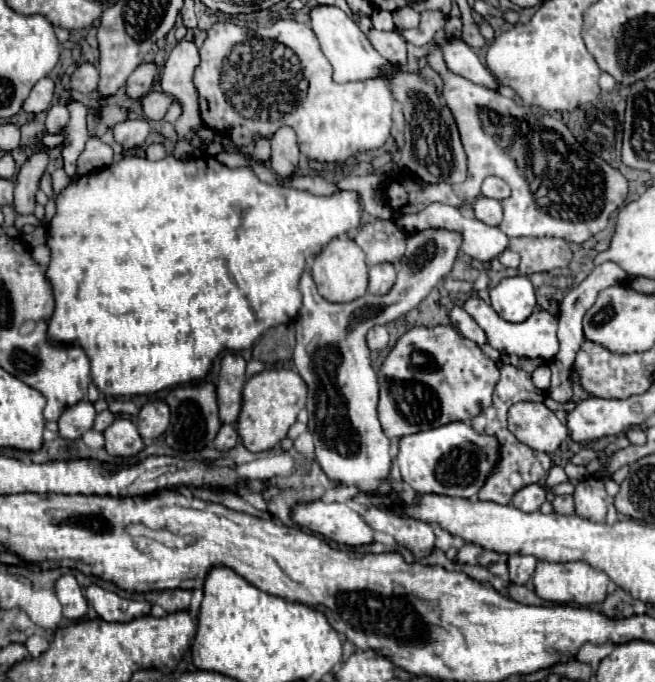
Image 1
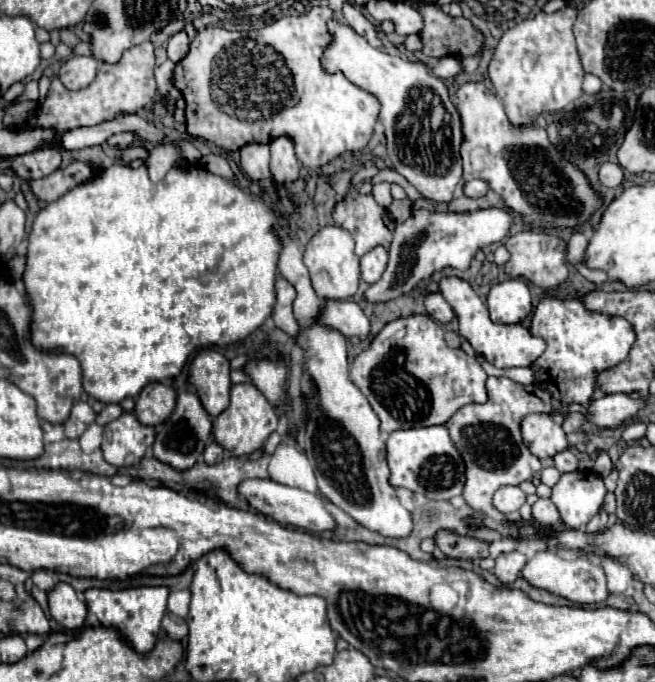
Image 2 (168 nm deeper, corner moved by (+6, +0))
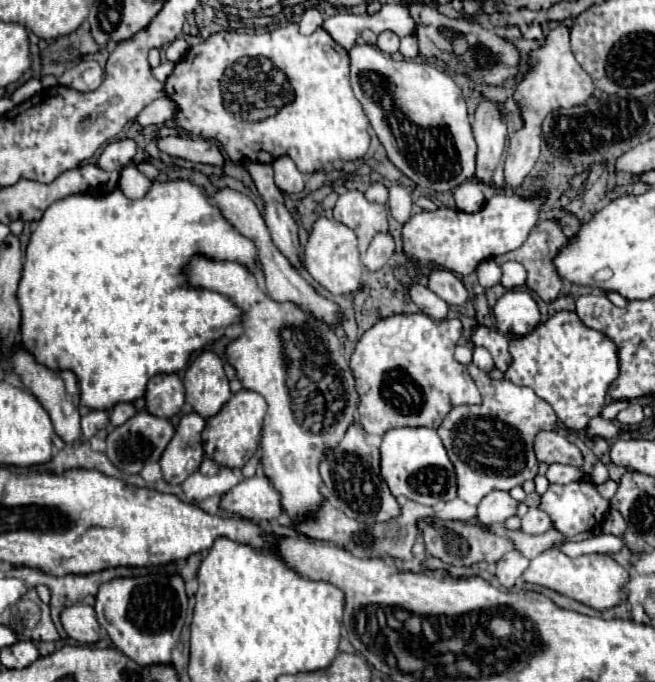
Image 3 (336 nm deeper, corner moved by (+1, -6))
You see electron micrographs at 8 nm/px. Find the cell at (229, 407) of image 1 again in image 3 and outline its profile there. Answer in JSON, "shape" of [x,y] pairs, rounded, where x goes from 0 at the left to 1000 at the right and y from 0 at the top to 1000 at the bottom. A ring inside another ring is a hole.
{"shape":[[[307,515],[298,523],[279,562],[285,591],[313,614],[331,609],[356,579],[340,544],[340,529],[325,515]]]}

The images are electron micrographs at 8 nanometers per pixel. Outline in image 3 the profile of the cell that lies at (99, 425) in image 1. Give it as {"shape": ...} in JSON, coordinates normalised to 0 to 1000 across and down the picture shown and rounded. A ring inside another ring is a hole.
{"shape":[[[182,591],[169,603],[169,623],[188,623],[203,609],[206,609],[206,597],[200,591]]]}

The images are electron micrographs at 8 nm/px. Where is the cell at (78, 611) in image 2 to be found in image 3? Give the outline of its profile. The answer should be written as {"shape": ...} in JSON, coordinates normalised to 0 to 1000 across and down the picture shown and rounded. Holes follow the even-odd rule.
{"shape":[[[108,887],[93,896],[93,913],[102,931],[121,943],[145,943],[154,937],[154,919],[139,887]]]}

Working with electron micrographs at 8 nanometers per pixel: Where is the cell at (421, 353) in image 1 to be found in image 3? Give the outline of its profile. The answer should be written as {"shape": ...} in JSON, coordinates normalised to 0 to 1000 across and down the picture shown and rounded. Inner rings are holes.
{"shape":[[[649,459],[634,462],[600,462],[573,474],[542,506],[536,521],[536,547],[542,556],[542,570],[548,576],[548,617],[560,635],[588,638],[594,629],[606,626],[661,626],[667,629],[673,617],[685,609],[689,600],[698,594],[731,594],[734,573],[728,570],[725,559],[716,553],[710,535],[695,529],[692,515],[704,494],[704,471],[701,468],[679,468],[667,474]]]}

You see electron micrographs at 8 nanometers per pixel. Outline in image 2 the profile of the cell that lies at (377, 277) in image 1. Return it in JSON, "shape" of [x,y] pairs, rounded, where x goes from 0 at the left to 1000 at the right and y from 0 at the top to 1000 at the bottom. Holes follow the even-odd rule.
{"shape":[[[571,362],[559,374],[550,377],[550,403],[559,415],[574,415],[592,386],[592,368],[586,362]]]}

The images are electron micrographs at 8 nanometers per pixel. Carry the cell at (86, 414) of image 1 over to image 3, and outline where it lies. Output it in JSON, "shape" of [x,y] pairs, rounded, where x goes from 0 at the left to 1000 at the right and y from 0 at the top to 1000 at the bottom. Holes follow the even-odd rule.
{"shape":[[[136,603],[130,611],[124,611],[124,629],[127,629],[127,644],[136,647],[151,629],[163,626],[166,614],[160,603]]]}

